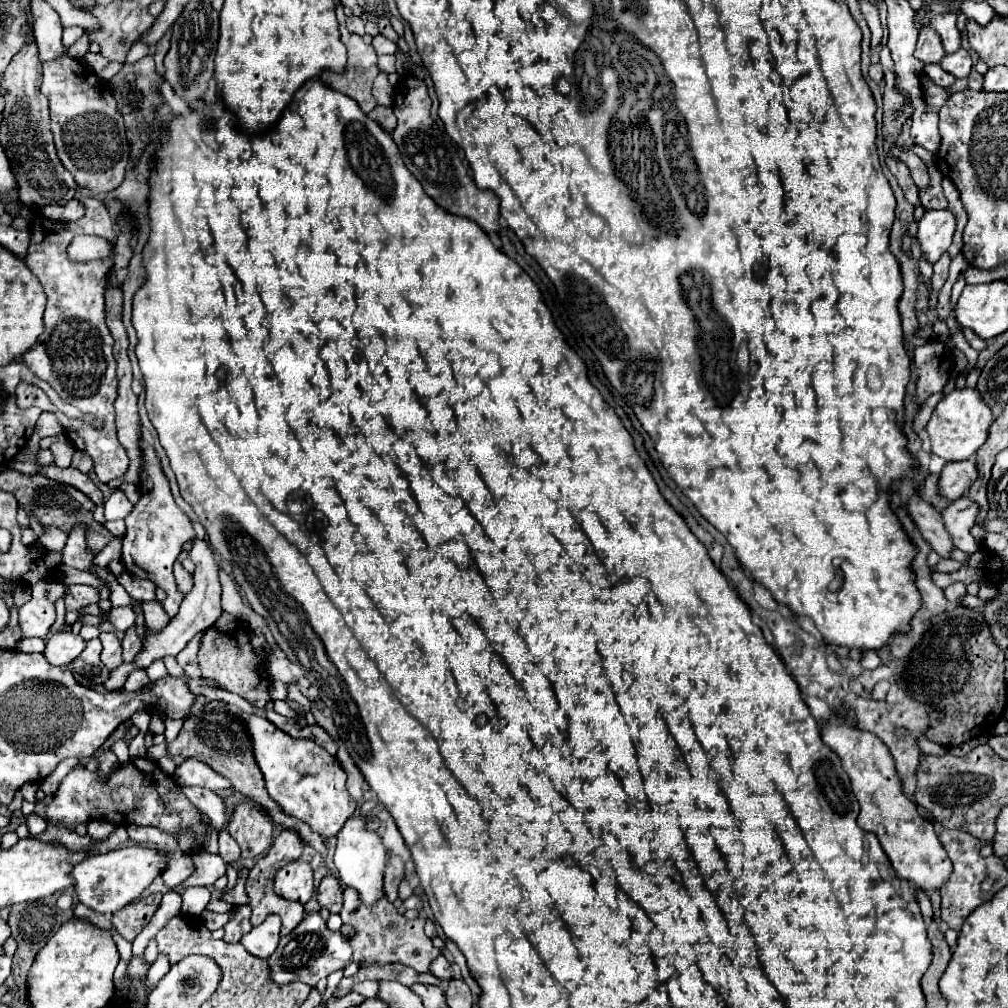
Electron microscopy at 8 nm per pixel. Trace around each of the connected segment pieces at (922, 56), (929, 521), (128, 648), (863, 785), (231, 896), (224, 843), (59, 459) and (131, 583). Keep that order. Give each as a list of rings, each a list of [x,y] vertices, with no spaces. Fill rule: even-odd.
[[[923,27],[919,31],[919,39],[915,45],[915,57],[925,65],[939,63],[945,57],[945,51],[943,51],[943,45],[939,43],[939,37],[929,27]]]
[[[911,497],[907,503],[907,511],[915,525],[919,527],[923,539],[945,559],[949,559],[949,553],[953,549],[951,537],[945,533],[943,519],[939,519],[939,511],[927,503],[921,497]]]
[[[137,625],[129,627],[125,631],[125,639],[123,639],[123,661],[131,661],[131,657],[135,657],[139,653],[141,647],[141,637],[137,633]]]
[[[835,713],[821,727],[821,739],[827,747],[831,747],[833,753],[839,755],[843,769],[851,779],[853,793],[861,805],[857,823],[877,835],[897,875],[907,879],[913,887],[925,891],[939,889],[947,881],[947,875],[951,875],[951,861],[947,859],[947,853],[933,831],[933,823],[921,815],[917,805],[903,793],[901,779],[895,771],[887,745],[869,731],[845,725],[845,721]]]
[[[244,868],[238,875],[237,885],[231,889],[231,891],[225,891],[223,893],[223,899],[229,901],[231,905],[247,905],[249,899],[247,899],[247,893],[245,893],[245,881],[247,881],[249,870]]]
[[[227,831],[219,833],[219,855],[223,857],[225,863],[235,863],[241,859],[239,843]]]
[[[53,443],[51,445],[51,453],[55,455],[55,465],[59,469],[67,469],[71,465],[71,457],[75,453],[75,449],[69,445],[69,443]]]
[[[123,571],[121,575],[117,575],[117,581],[125,587],[125,591],[133,599],[139,599],[139,601],[153,601],[155,599],[157,585],[149,579],[141,579],[141,577],[135,577],[135,575],[129,575]]]

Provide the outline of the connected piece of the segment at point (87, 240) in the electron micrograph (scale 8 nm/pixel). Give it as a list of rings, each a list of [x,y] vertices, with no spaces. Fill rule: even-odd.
[[[79,235],[69,245],[69,255],[75,261],[91,261],[91,259],[103,259],[111,255],[111,245],[95,235]]]

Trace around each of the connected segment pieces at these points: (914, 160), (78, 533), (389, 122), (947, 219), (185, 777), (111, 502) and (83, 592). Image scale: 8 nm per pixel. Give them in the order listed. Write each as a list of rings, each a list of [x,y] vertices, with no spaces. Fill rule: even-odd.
[[[895,147],[895,149],[893,149],[893,155],[895,155],[897,159],[903,159],[903,161],[907,163],[907,167],[909,167],[909,171],[911,171],[911,177],[913,177],[913,181],[915,181],[917,187],[923,189],[923,187],[929,185],[927,167],[925,167],[925,163],[923,163],[915,153],[911,153],[911,151],[901,151],[899,147]]]
[[[75,523],[75,527],[71,529],[65,549],[61,551],[61,557],[63,557],[63,565],[69,565],[69,567],[75,567],[75,569],[91,569],[91,561],[93,561],[93,555],[91,551],[87,549],[87,543],[85,543],[85,535],[87,535],[87,525],[83,523]]]
[[[377,105],[377,107],[371,111],[369,117],[371,117],[373,121],[377,121],[387,133],[391,133],[391,131],[395,129],[395,125],[397,125],[397,119],[395,119],[391,107],[379,107],[379,105]]]
[[[925,211],[917,227],[917,241],[921,245],[923,257],[933,265],[951,245],[955,231],[955,217],[951,211]]]
[[[187,759],[183,765],[179,765],[175,771],[175,777],[179,785],[197,785],[197,787],[205,787],[211,791],[231,789],[231,783],[223,775],[219,775],[209,765],[197,759]]]
[[[115,489],[109,499],[105,501],[105,519],[125,519],[133,509],[133,504],[129,499]]]
[[[71,585],[69,593],[65,597],[67,611],[77,611],[77,609],[87,607],[97,601],[99,601],[99,591],[95,587],[87,587],[87,585]]]

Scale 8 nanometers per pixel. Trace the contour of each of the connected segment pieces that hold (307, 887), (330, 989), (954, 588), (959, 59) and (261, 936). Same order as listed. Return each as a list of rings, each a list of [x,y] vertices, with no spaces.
[[[295,861],[275,875],[275,893],[289,901],[307,903],[315,895],[313,869],[305,861]]]
[[[339,970],[327,977],[327,988],[326,991],[322,994],[322,1004],[326,1005],[327,1001],[333,996],[339,982],[344,977],[343,971]]]
[[[953,583],[953,585],[949,585],[947,589],[945,589],[945,597],[953,603],[953,605],[959,605],[957,601],[965,595],[967,591],[965,591],[965,585],[963,583]]]
[[[959,49],[959,51],[951,53],[951,55],[947,55],[939,65],[941,65],[947,73],[951,73],[953,77],[963,79],[963,77],[969,77],[969,71],[971,71],[971,67],[973,67],[973,61],[971,61],[971,57],[969,57],[969,51]]]
[[[269,915],[259,927],[253,927],[247,935],[243,935],[241,945],[255,957],[269,959],[269,955],[277,949],[279,945],[279,929],[281,929],[281,919],[279,915]]]

